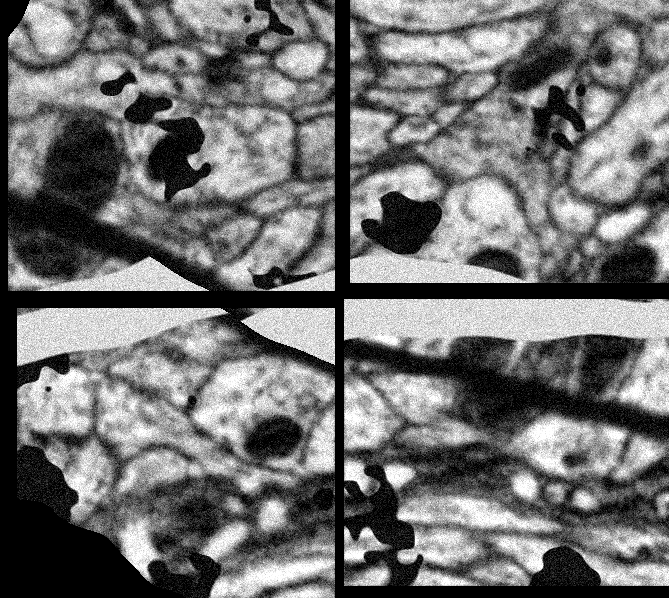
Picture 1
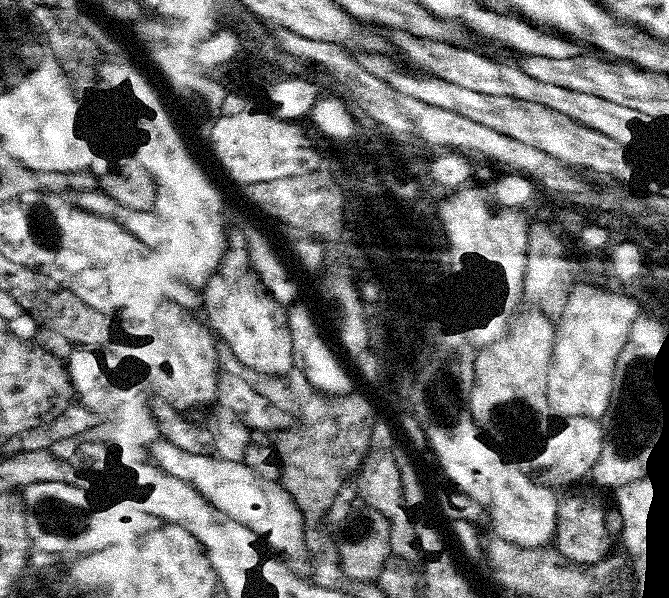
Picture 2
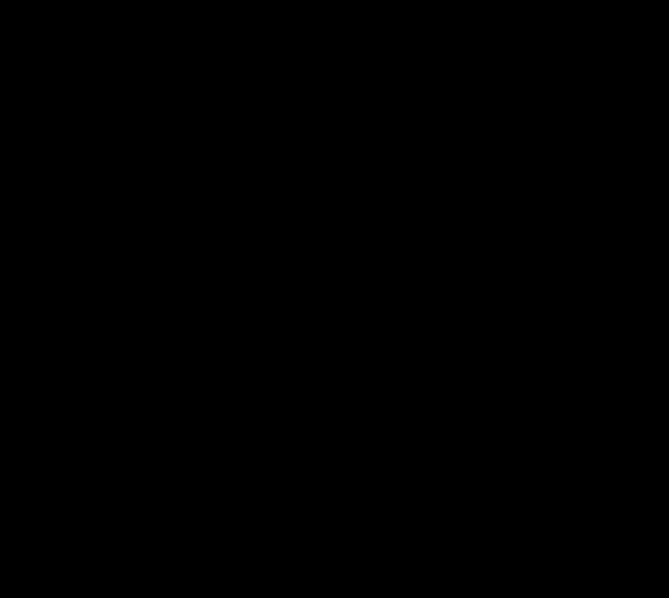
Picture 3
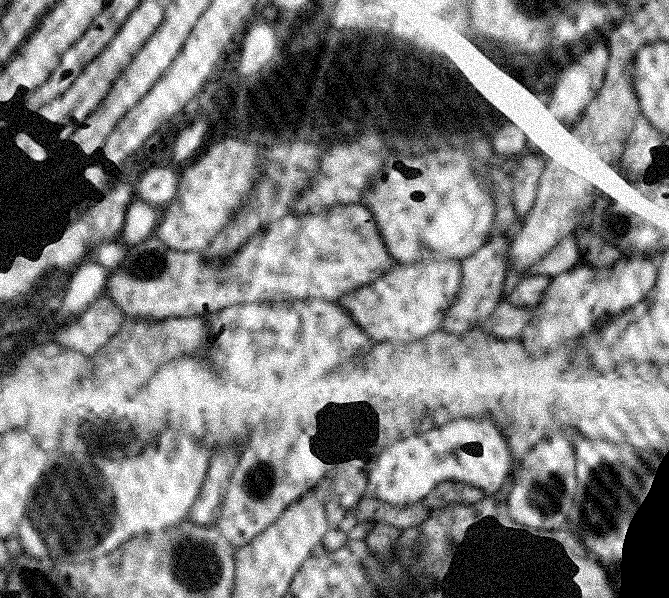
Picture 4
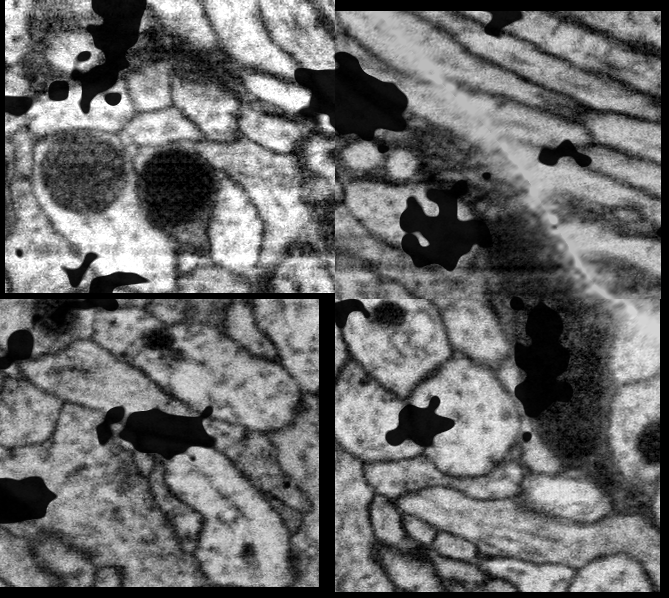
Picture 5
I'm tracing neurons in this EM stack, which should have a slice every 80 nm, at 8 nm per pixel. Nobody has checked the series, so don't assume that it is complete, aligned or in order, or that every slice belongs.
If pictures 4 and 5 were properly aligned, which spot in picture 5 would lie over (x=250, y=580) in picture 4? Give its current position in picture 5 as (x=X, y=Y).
(x=60, y=360)

